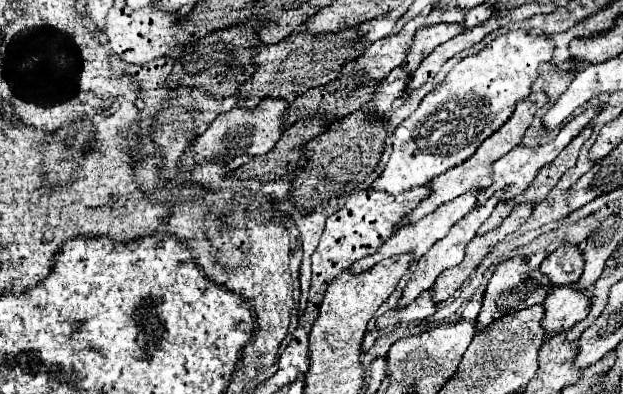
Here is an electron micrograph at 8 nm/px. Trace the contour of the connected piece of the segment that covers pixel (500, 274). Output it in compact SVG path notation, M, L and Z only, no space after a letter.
M514 257L514 259L508 259L504 263L500 263L494 269L494 273L488 281L488 287L484 291L482 309L476 317L476 331L482 331L484 327L488 327L492 321L500 319L506 313L516 313L520 309L542 303L542 299L546 299L546 295L550 291L552 291L552 287L550 287L550 281L546 281L546 275L542 275L538 269L530 271L524 257Z

